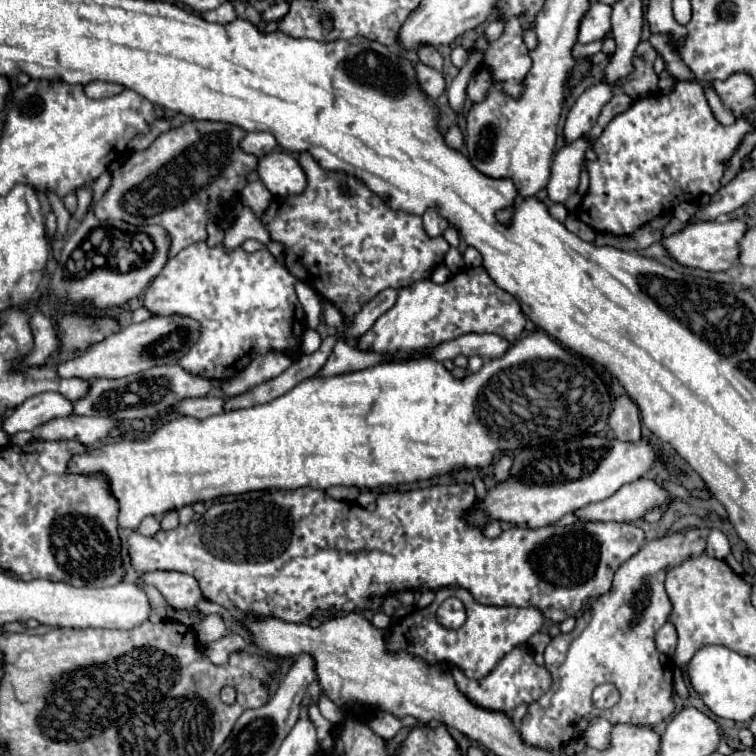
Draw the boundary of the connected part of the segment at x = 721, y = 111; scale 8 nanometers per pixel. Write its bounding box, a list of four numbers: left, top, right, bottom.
[706,87,736,125]

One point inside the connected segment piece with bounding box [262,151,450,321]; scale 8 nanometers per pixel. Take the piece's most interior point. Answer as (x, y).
(342, 239)

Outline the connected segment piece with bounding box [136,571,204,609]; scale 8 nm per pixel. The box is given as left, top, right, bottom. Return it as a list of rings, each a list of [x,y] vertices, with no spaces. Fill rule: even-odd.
[[[152,571],[152,573],[144,573],[136,579],[136,585],[154,585],[164,599],[168,601],[168,605],[172,609],[190,609],[194,607],[200,599],[204,599],[204,595],[200,593],[200,587],[196,585],[196,581],[192,581],[192,577],[184,575],[184,573],[160,573],[160,571]]]

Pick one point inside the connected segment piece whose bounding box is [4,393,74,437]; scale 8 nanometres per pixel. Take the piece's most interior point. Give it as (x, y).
(34, 411)

